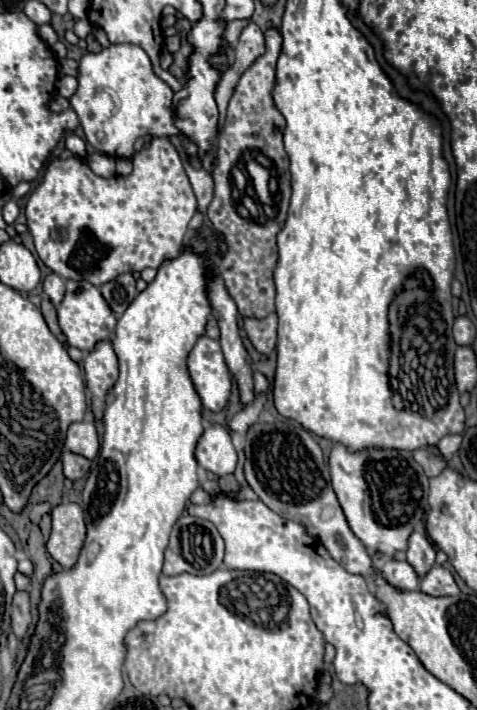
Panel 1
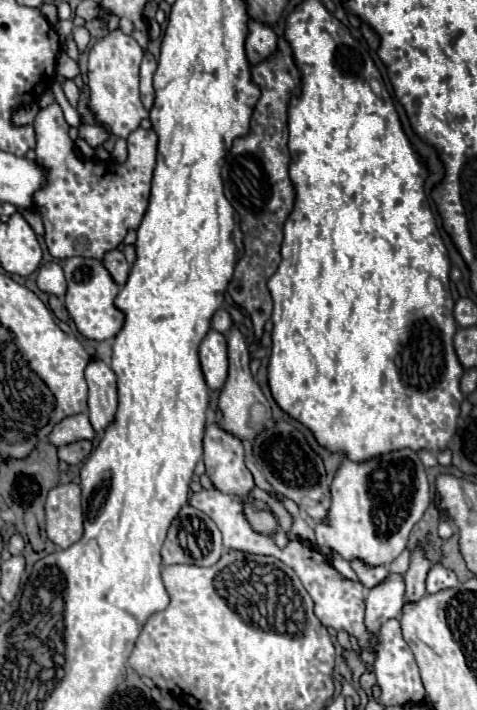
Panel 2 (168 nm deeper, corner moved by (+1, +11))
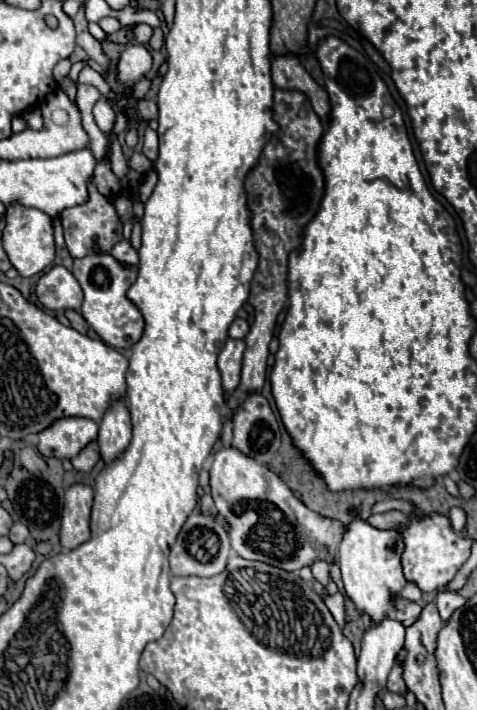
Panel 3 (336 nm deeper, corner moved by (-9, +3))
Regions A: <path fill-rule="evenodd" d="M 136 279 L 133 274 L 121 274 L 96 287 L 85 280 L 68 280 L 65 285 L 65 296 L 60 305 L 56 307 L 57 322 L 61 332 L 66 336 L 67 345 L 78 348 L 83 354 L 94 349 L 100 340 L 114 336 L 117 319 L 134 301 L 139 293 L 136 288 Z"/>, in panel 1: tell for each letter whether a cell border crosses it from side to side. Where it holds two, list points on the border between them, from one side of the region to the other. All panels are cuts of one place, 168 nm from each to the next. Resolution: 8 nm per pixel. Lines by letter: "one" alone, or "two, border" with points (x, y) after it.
A: two, border (99, 287), (101, 296), (118, 317)

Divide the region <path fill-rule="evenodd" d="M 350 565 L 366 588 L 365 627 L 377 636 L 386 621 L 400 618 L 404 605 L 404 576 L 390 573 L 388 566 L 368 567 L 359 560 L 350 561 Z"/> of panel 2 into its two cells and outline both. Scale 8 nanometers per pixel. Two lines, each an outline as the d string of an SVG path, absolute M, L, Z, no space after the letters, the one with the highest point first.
M350 561L351 567L359 578L359 582L364 585L366 590L373 589L373 586L379 585L385 581L390 572L388 566L368 567L362 561Z
M390 573L385 581L379 585L373 586L373 589L366 590L365 597L365 616L364 624L369 633L373 636L378 635L378 630L389 619L400 618L402 605L404 605L405 583L404 576L401 574Z

